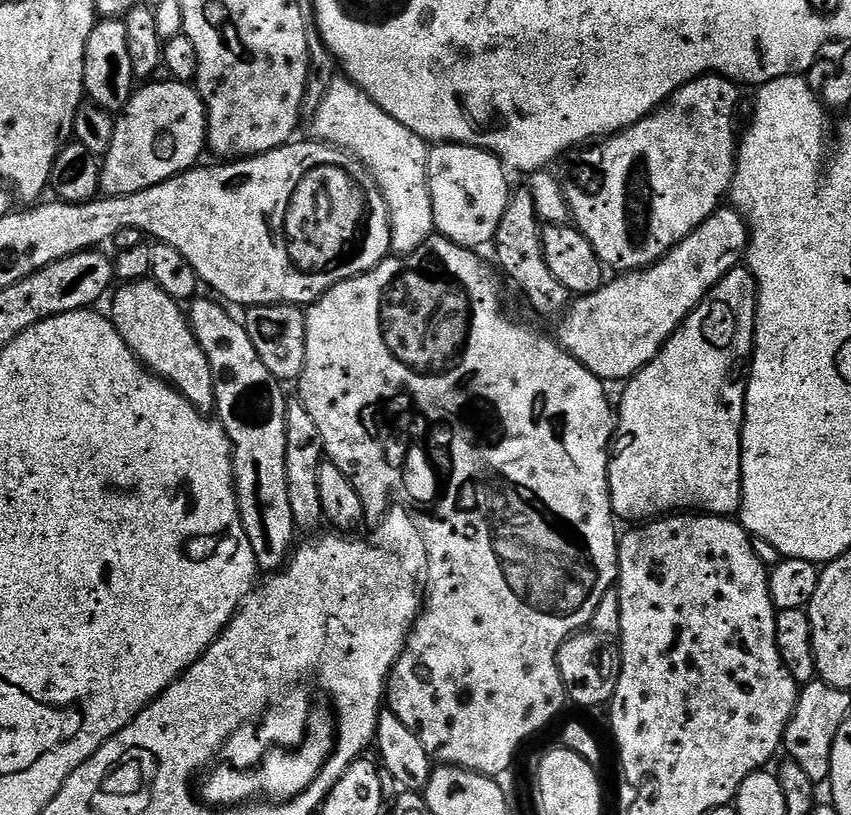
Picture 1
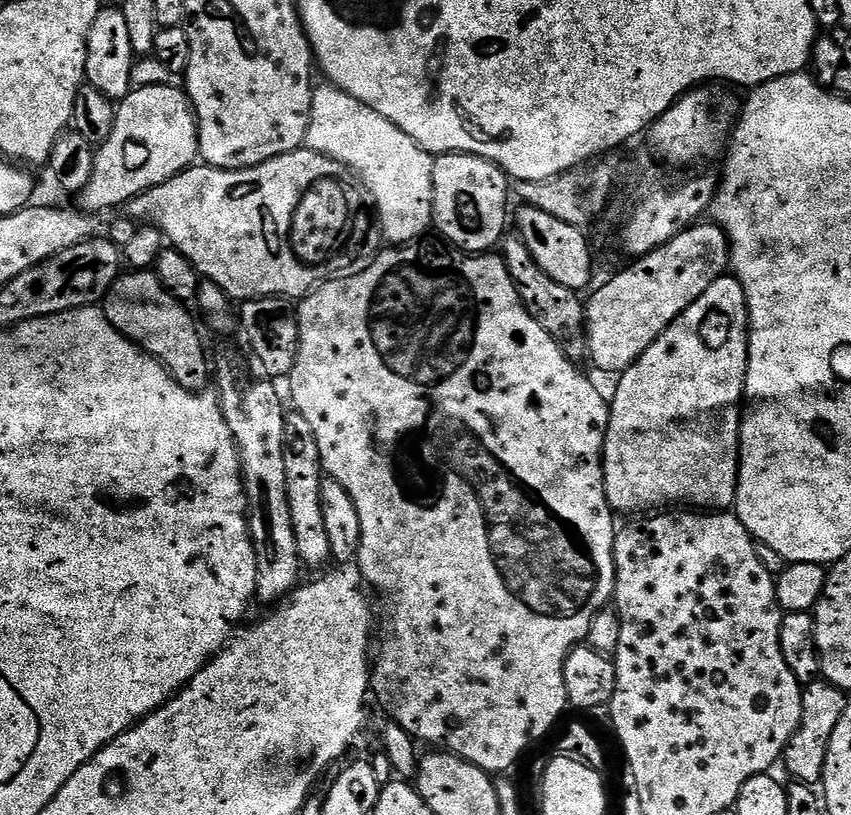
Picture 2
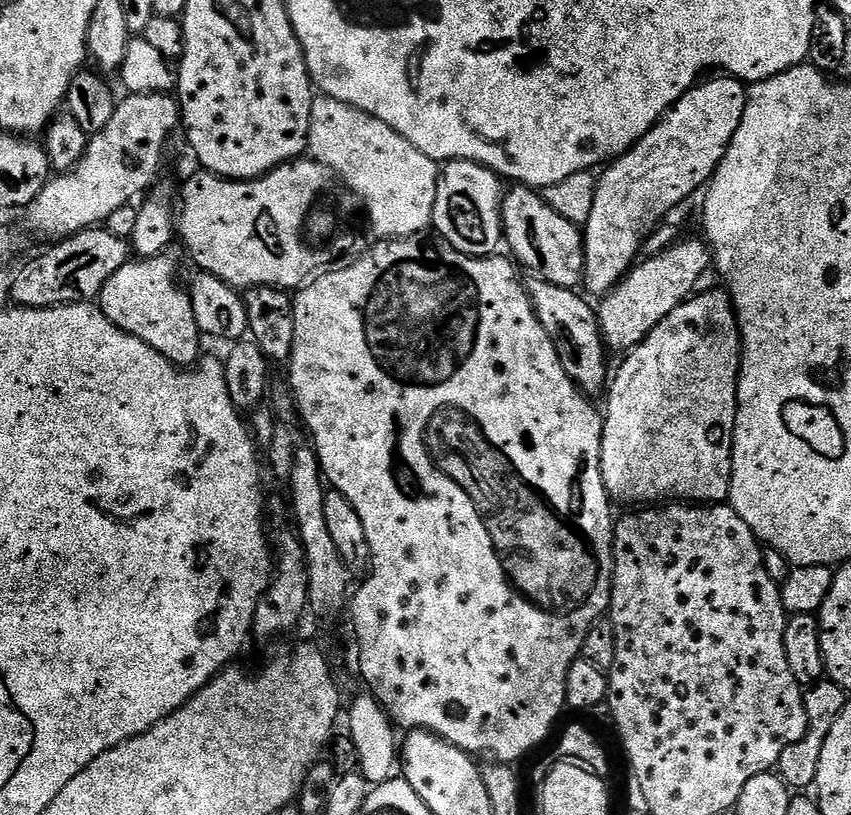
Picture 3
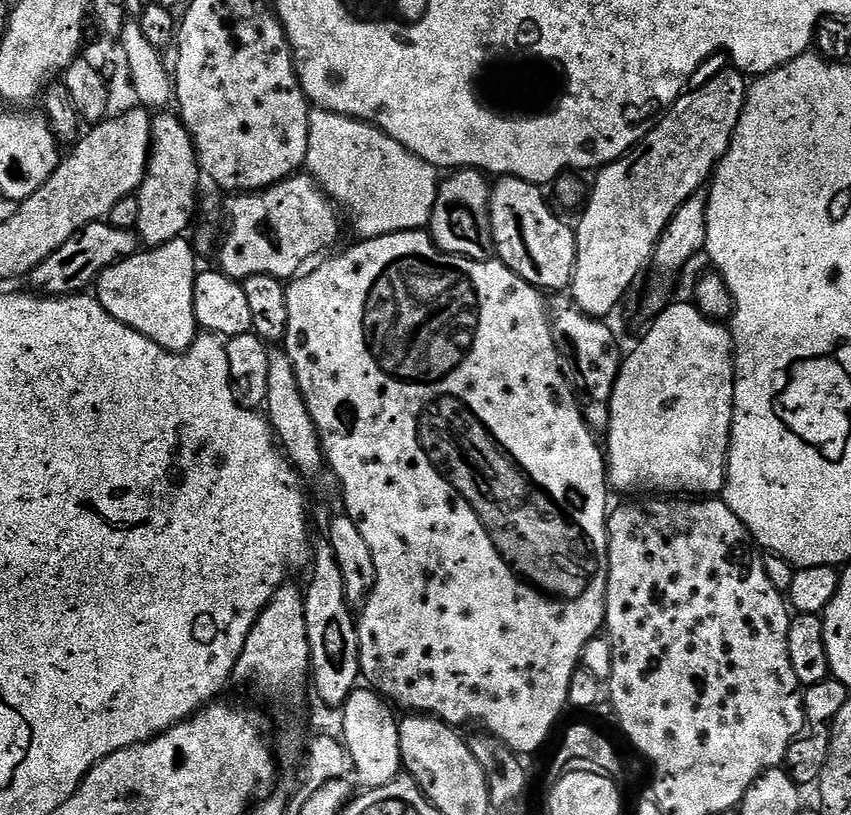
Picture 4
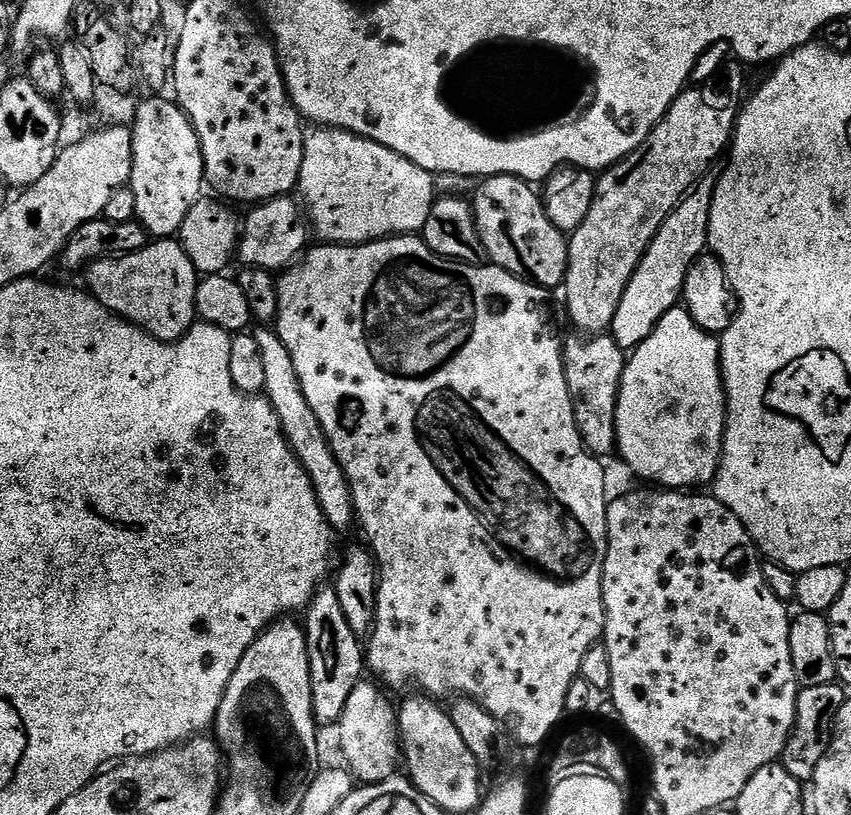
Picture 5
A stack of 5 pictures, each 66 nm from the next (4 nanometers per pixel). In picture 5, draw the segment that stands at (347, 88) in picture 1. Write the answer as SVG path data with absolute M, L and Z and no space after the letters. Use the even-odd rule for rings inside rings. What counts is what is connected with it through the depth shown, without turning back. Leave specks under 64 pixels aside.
M308 126L304 129L298 192L304 195L303 207L310 217L315 235L317 232L324 239L321 241L351 246L369 244L371 240L383 240L390 236L419 233L430 218L430 210L438 199L436 184L432 180L435 180L433 173L422 170L422 166L414 166L414 162L402 158L402 154L370 138L362 138L344 128Z

